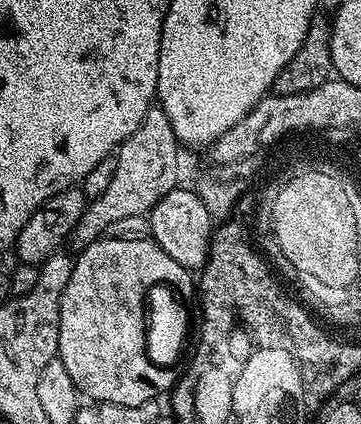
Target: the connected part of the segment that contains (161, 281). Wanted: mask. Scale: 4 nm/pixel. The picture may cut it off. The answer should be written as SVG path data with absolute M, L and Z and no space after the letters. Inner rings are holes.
M99 238L85 245L74 260L72 278L62 295L60 306L60 330L58 331L57 359L64 362L64 370L72 377L72 382L83 397L91 396L91 401L120 406L140 406L154 400L161 392L170 392L177 384L180 372L173 364L162 363L154 368L146 360L142 345L142 335L146 333L146 320L142 313L144 298L160 293L170 296L170 302L180 314L190 310L190 299L196 296L196 280L191 269L180 266L176 258L168 258L164 250L152 238L140 242L120 242L109 238Z

